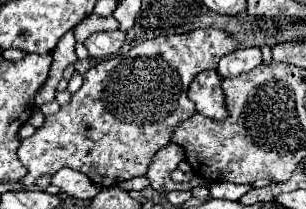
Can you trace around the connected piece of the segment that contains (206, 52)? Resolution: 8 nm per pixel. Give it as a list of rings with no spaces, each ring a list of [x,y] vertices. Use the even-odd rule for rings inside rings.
[[[207,28],[179,36],[145,40],[129,52],[121,52],[111,60],[99,62],[83,76],[83,86],[71,96],[71,102],[63,104],[57,114],[47,116],[43,126],[37,128],[31,138],[21,142],[17,156],[27,166],[27,174],[21,182],[29,188],[43,174],[55,174],[65,166],[83,172],[93,184],[103,188],[115,186],[135,176],[145,176],[151,158],[171,140],[175,126],[187,120],[187,116],[195,114],[195,104],[187,98],[187,88],[193,78],[203,70],[217,68],[219,60],[233,50],[237,50],[237,42],[233,38],[221,30]]]

